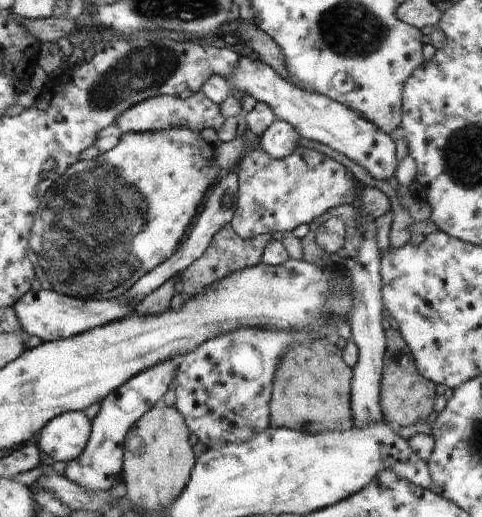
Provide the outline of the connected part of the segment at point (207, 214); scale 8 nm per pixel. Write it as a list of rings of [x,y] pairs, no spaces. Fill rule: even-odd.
[[[225,173],[224,177],[216,183],[216,187],[212,187],[212,193],[206,199],[204,210],[200,213],[200,217],[196,219],[196,223],[194,223],[192,229],[190,229],[190,234],[188,235],[188,239],[184,241],[183,247],[180,247],[180,250],[177,250],[167,262],[163,262],[149,274],[145,274],[127,294],[120,298],[120,301],[140,302],[148,293],[152,293],[152,291],[158,289],[160,285],[166,283],[168,279],[172,279],[174,275],[180,276],[196,259],[199,259],[204,254],[204,251],[208,249],[208,245],[212,242],[213,236],[234,218],[238,202],[238,183],[237,173]]]

